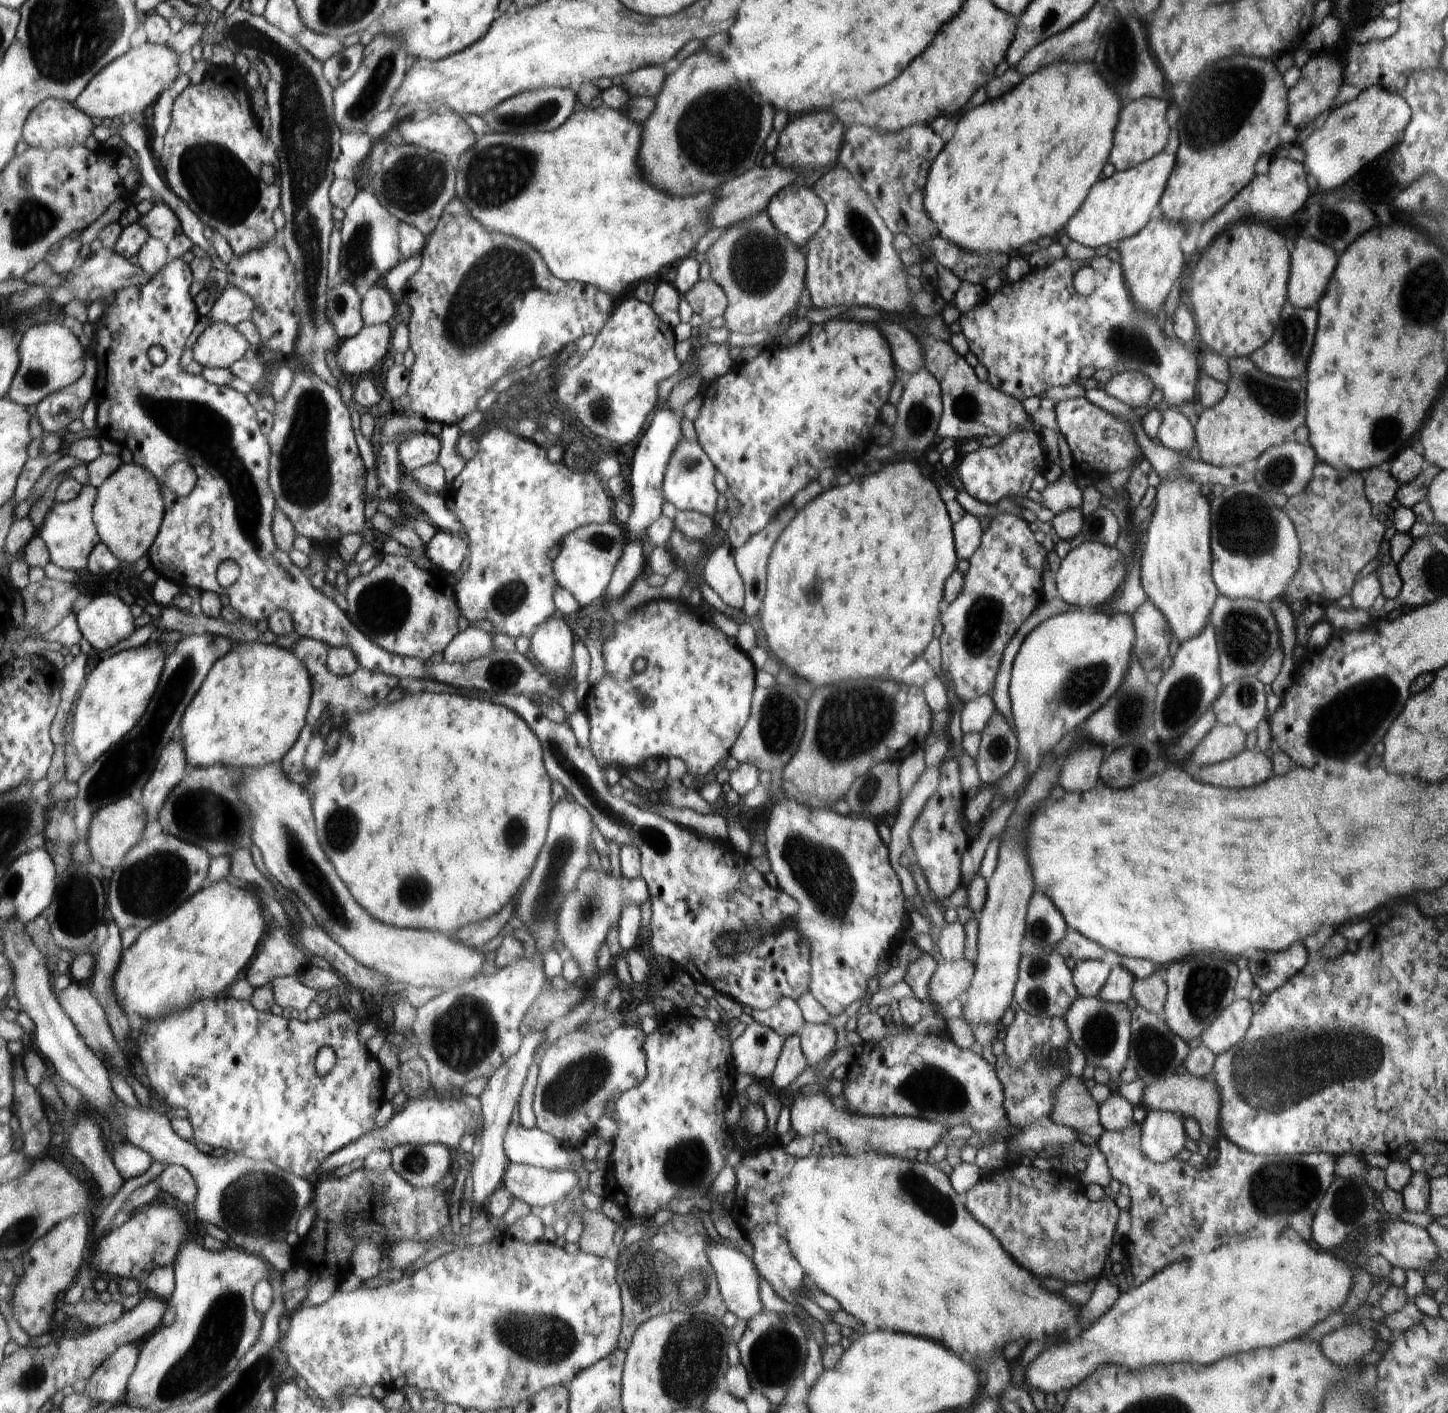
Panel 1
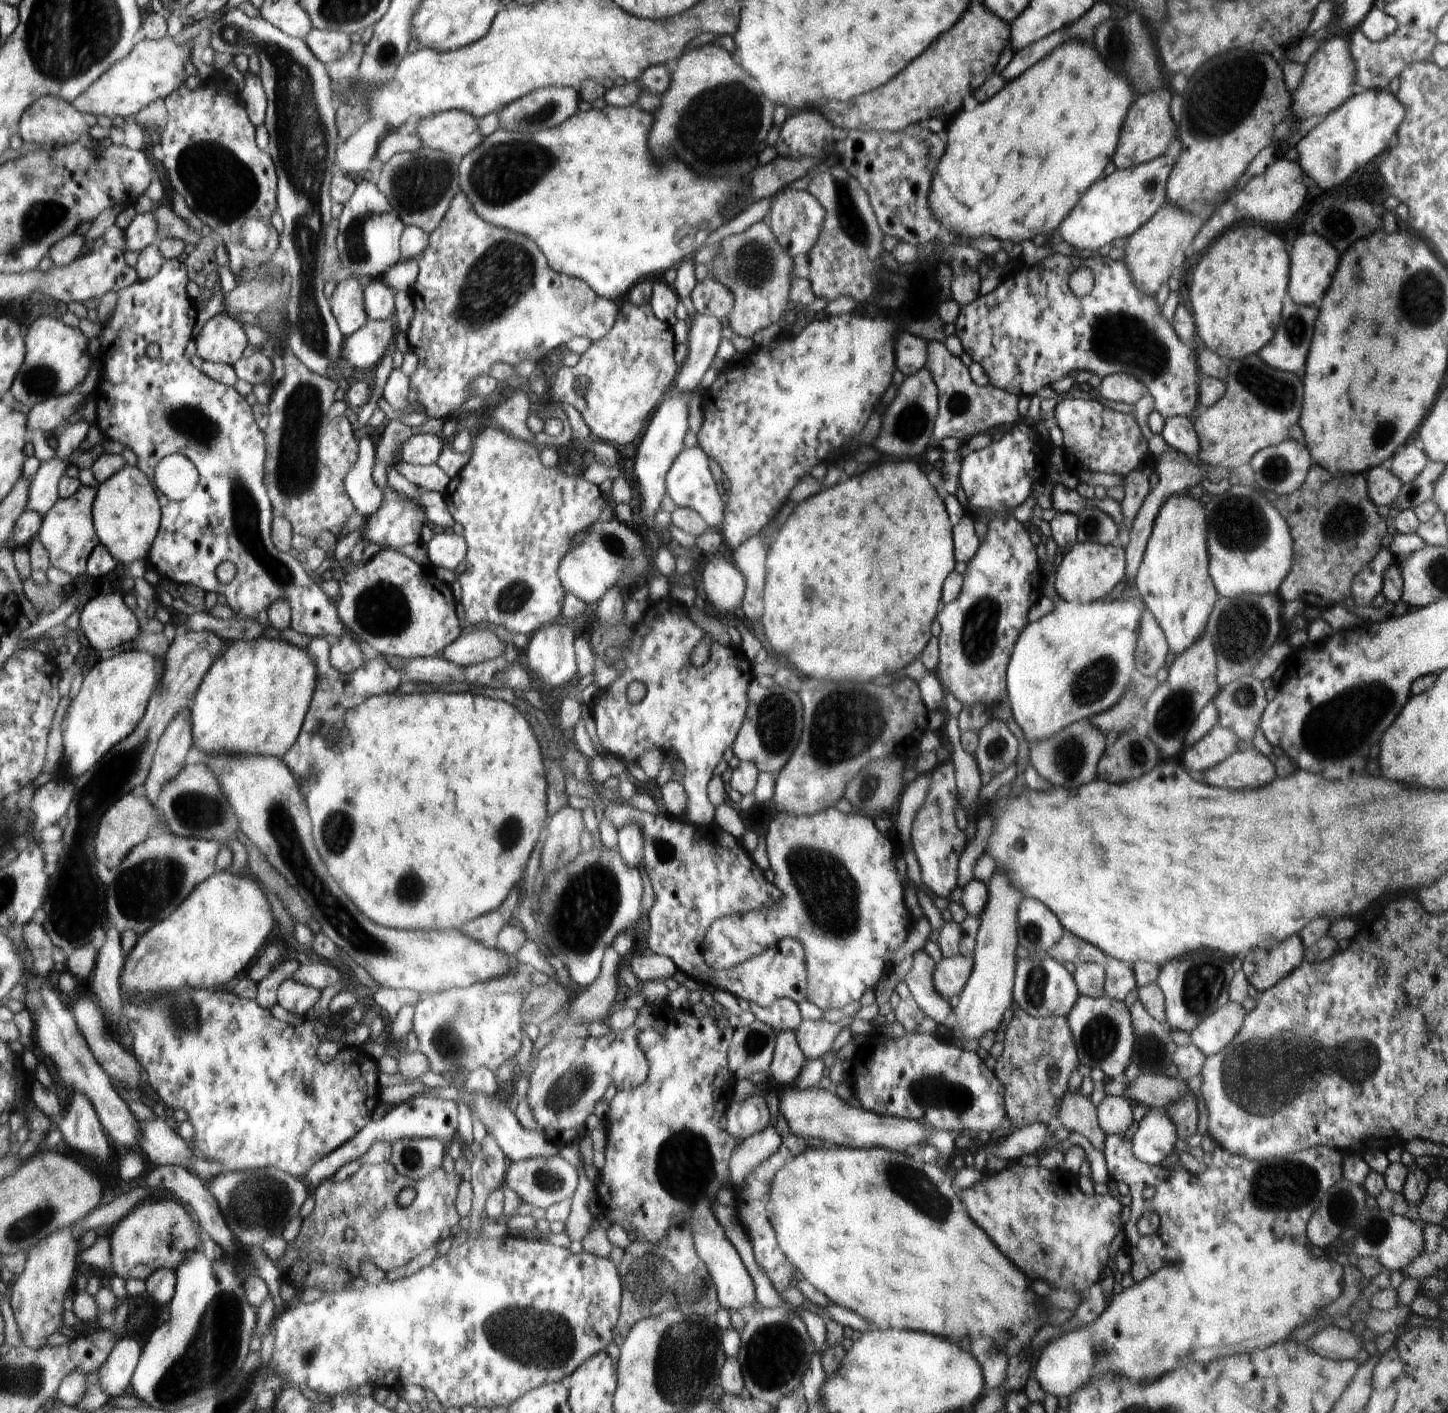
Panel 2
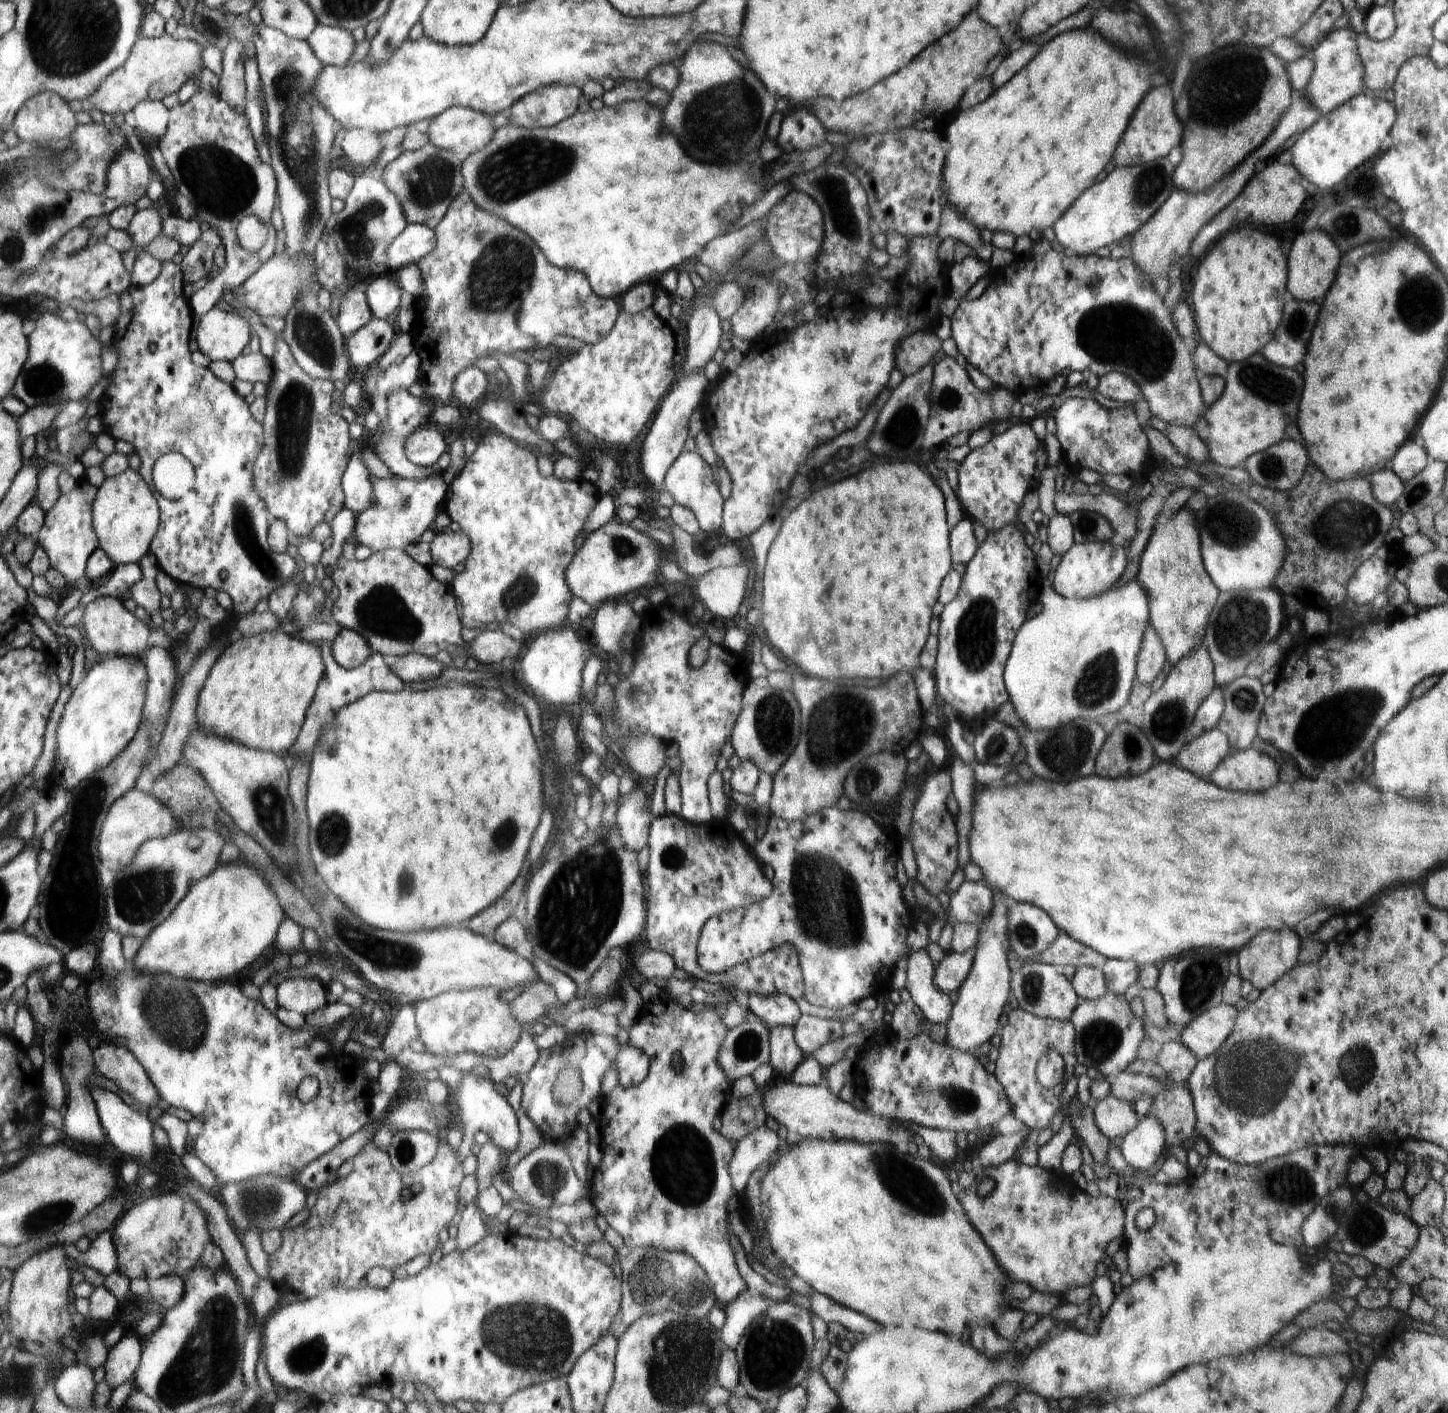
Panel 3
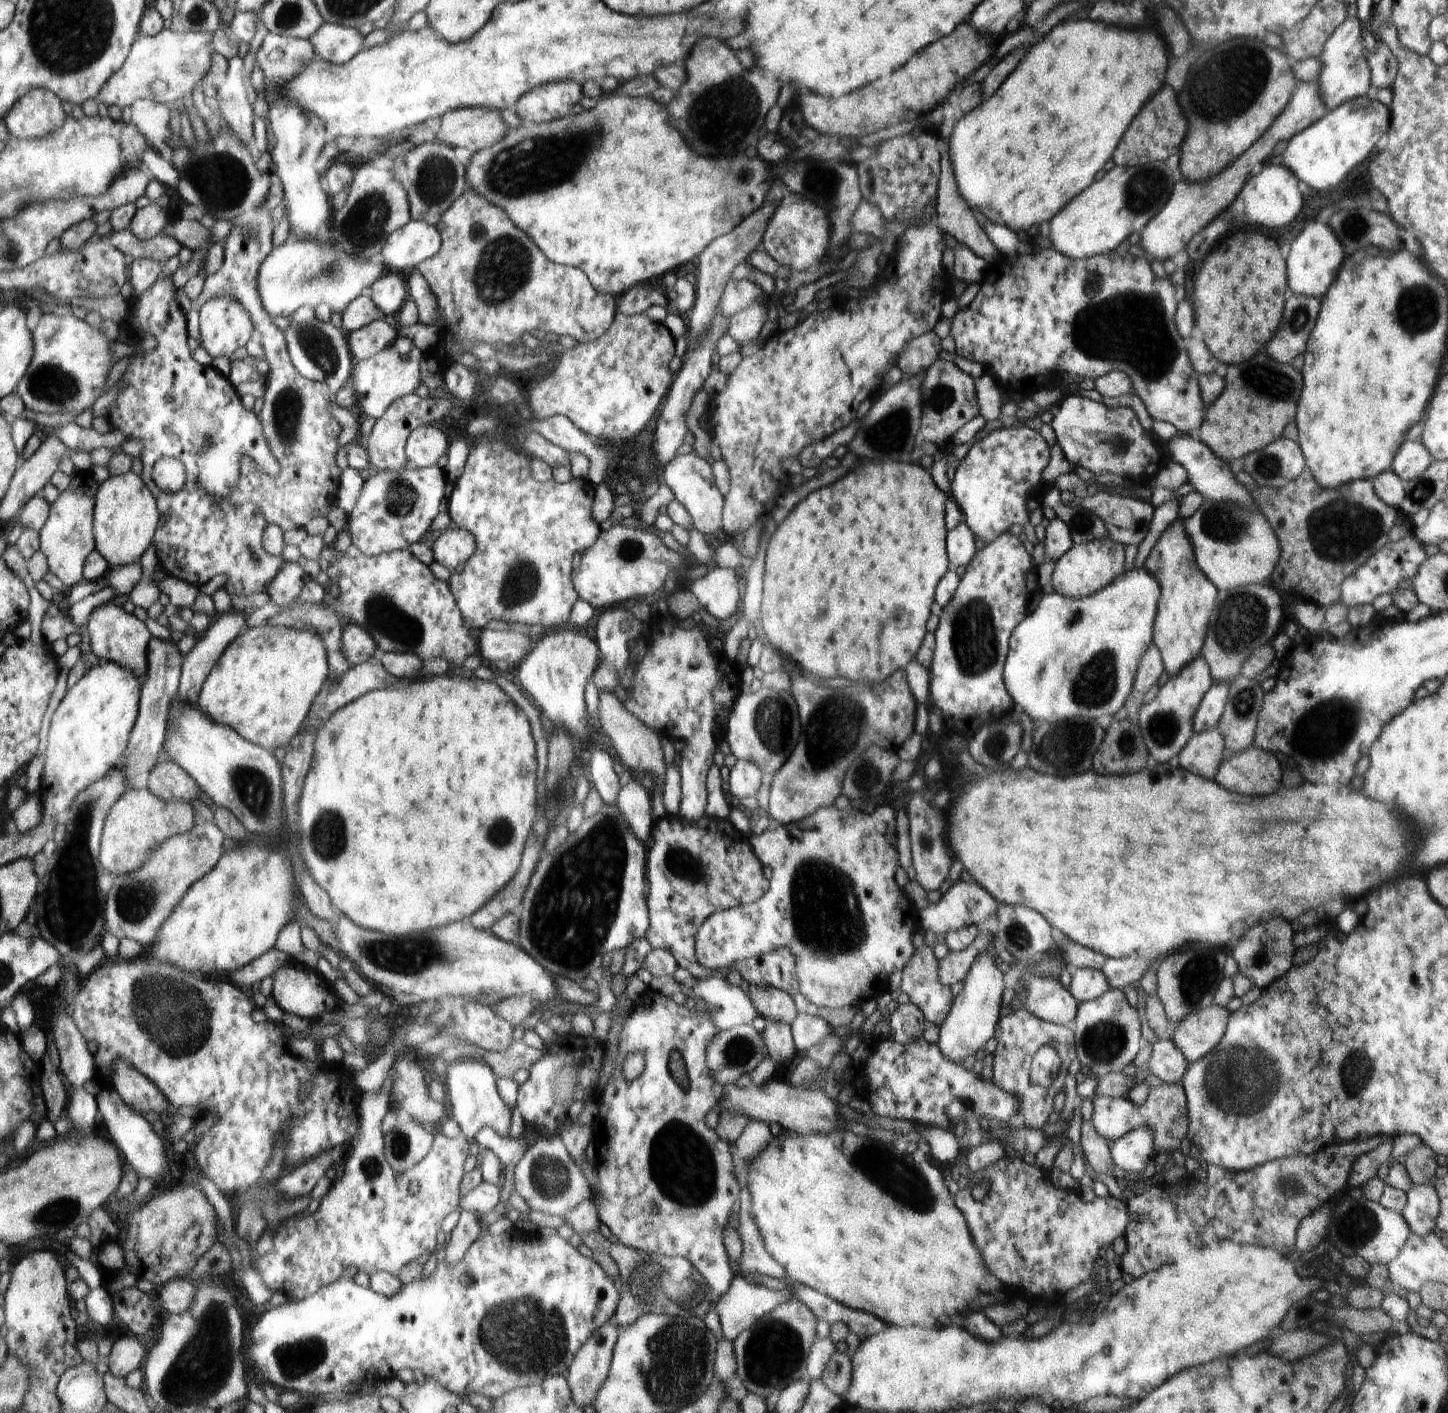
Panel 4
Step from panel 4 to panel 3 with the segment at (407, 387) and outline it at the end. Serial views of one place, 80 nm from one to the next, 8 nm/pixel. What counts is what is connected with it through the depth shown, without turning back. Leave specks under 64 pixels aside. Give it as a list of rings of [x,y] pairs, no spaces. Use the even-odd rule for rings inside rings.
[[[412,349],[402,364],[390,362],[386,370],[378,370],[379,360],[372,364],[368,370],[365,384],[362,386],[362,394],[368,398],[369,410],[375,412],[380,418],[380,424],[385,424],[388,413],[388,394],[396,388],[408,388],[418,382],[420,376],[420,360],[418,352]]]

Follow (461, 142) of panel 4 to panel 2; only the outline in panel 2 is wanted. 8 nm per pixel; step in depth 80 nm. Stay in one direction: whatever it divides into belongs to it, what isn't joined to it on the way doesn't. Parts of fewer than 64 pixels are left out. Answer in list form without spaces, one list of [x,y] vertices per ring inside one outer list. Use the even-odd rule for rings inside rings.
[[[456,109],[436,113],[422,119],[422,122],[413,133],[422,141],[422,146],[444,151],[459,160],[482,144],[484,138],[480,134],[475,116]]]

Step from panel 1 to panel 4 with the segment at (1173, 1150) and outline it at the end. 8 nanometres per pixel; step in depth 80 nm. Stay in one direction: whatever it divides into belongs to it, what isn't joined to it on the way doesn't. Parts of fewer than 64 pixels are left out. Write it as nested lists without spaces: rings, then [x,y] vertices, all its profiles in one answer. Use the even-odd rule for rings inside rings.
[[[1146,1126],[1112,1140],[1109,1149],[1115,1166],[1129,1178],[1141,1173],[1155,1157],[1152,1153],[1154,1138]]]

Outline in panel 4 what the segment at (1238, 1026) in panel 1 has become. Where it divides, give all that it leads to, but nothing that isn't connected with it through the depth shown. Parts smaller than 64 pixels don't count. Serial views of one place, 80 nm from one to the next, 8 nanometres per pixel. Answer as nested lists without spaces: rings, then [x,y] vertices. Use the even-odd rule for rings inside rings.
[[[1211,1005],[1200,1008],[1175,1023],[1170,1039],[1186,1062],[1194,1063],[1218,1047],[1228,1016],[1230,1013],[1226,1007]]]

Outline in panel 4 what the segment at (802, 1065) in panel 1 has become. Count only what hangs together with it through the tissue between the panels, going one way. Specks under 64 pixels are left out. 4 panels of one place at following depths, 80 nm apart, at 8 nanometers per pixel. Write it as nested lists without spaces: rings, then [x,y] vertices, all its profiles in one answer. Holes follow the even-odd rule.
[[[766,1019],[766,1028],[763,1028],[762,1036],[768,1056],[778,1063],[796,1056],[797,1050],[792,1040],[790,1025]]]

